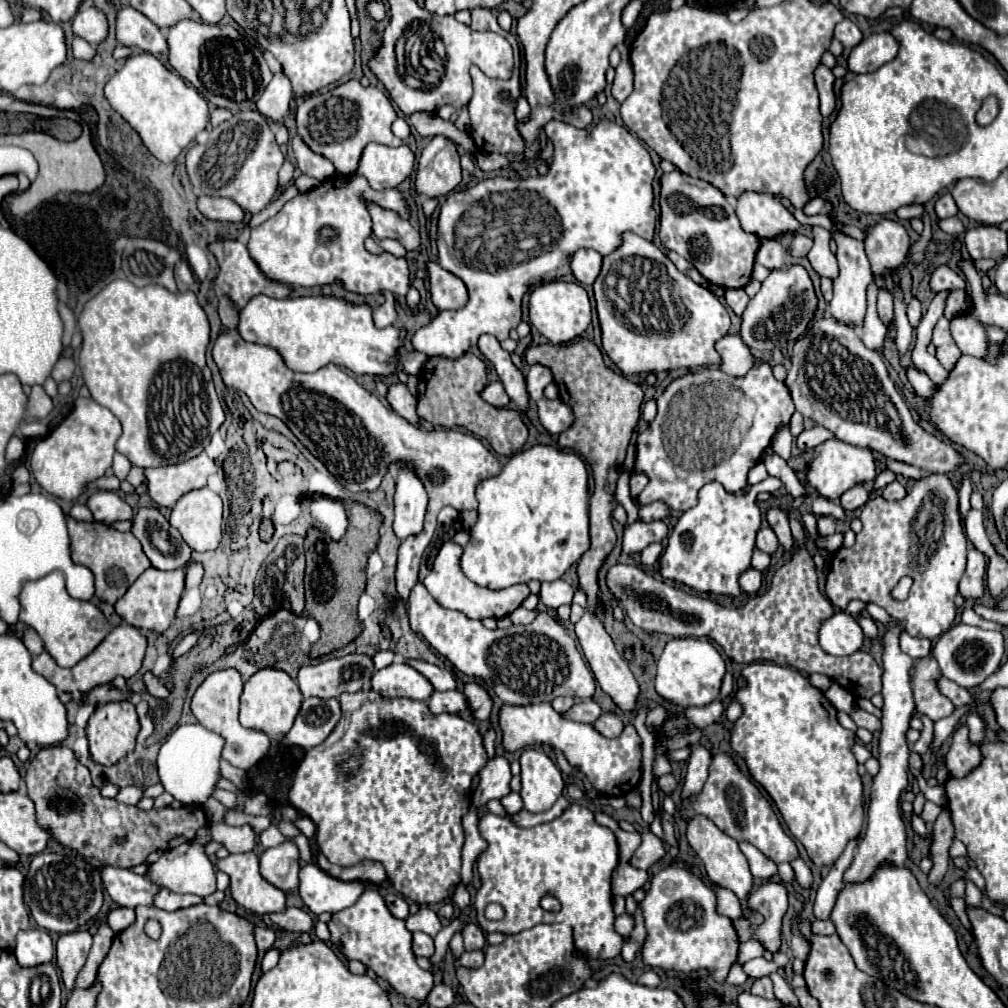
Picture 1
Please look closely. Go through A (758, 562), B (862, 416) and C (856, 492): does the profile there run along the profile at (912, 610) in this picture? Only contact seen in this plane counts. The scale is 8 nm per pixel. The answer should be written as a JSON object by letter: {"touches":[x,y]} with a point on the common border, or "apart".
{"A":"apart","B":{"touches":[939,472]},"C":{"touches":[864,504]}}

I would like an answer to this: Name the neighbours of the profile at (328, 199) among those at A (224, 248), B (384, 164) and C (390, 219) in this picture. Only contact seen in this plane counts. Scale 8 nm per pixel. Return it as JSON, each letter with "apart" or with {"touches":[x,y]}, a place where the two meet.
{"A":{"touches":[262,272]},"B":{"touches":[369,185]},"C":{"touches":[379,206]}}

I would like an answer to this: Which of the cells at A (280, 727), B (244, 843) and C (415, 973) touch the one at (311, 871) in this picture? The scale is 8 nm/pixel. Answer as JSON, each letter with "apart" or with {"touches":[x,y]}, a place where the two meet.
{"A":"apart","B":"apart","C":{"touches":[351,904]}}

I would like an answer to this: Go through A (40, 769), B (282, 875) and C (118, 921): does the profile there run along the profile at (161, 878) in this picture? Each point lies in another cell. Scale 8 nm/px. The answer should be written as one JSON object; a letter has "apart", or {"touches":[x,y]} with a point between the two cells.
{"A":{"touches":[179,844]},"B":"apart","C":"apart"}

